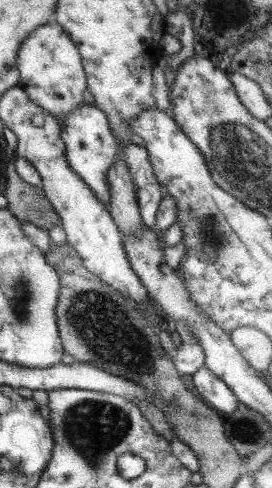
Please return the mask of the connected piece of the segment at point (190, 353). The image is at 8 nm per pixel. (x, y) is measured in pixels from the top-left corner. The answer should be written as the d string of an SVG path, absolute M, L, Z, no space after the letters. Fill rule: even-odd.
M171 322L170 324L171 330L177 331L180 335L180 345L172 351L170 360L179 375L191 375L200 365L204 365L202 349L186 325L182 325L182 322Z

